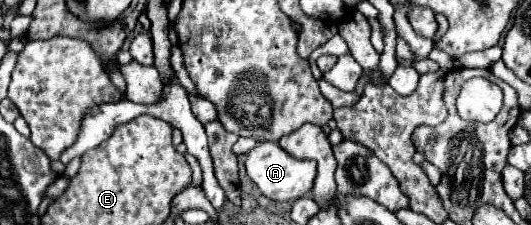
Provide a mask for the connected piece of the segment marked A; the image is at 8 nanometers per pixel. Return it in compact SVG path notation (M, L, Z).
M263 141L263 143L255 145L247 153L245 167L247 167L247 175L255 181L255 185L261 189L261 193L273 201L295 201L299 197L305 197L311 191L313 179L317 175L317 163L313 163L309 159L303 161L303 159L291 157L275 141Z

